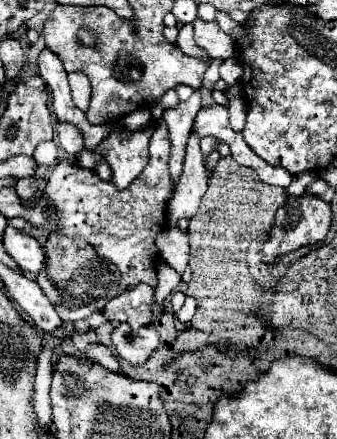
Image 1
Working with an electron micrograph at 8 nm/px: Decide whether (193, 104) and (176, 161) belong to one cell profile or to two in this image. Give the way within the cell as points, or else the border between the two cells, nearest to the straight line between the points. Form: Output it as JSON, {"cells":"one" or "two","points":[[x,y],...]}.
{"cells":"one","points":[[178,133]]}

